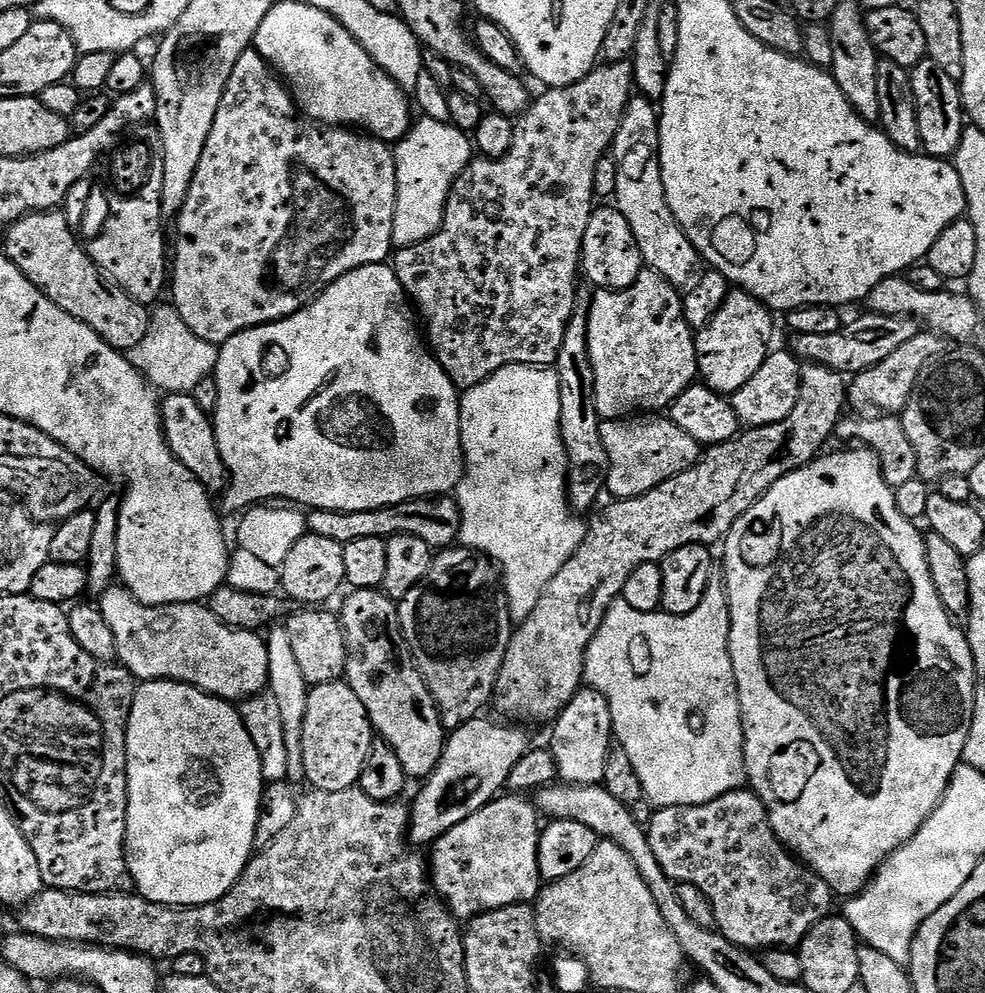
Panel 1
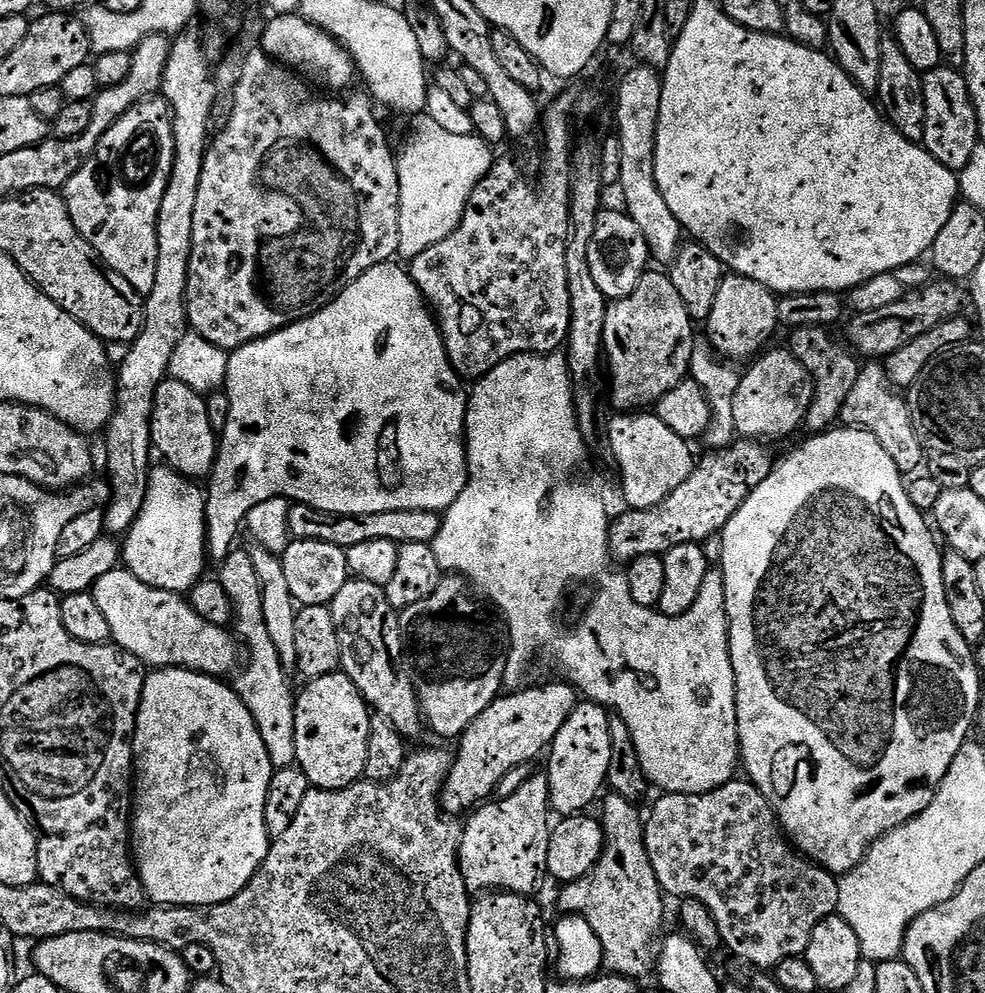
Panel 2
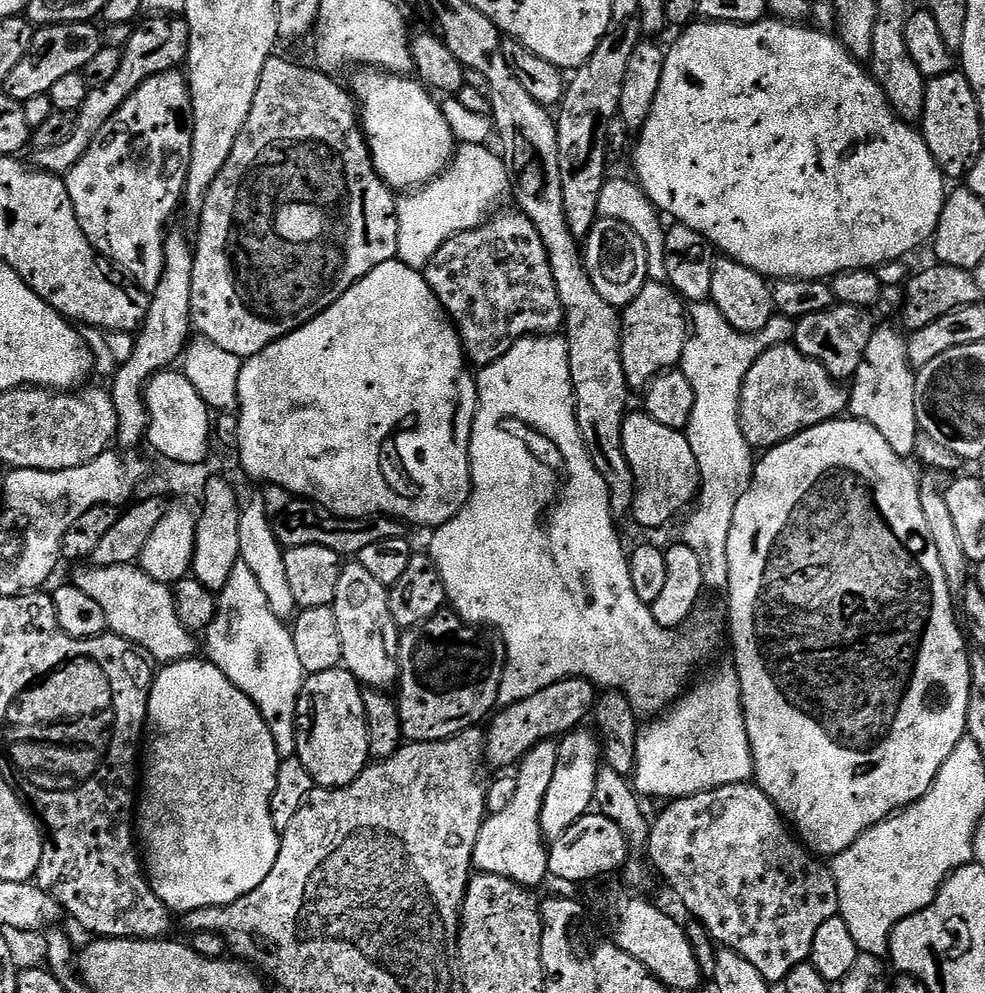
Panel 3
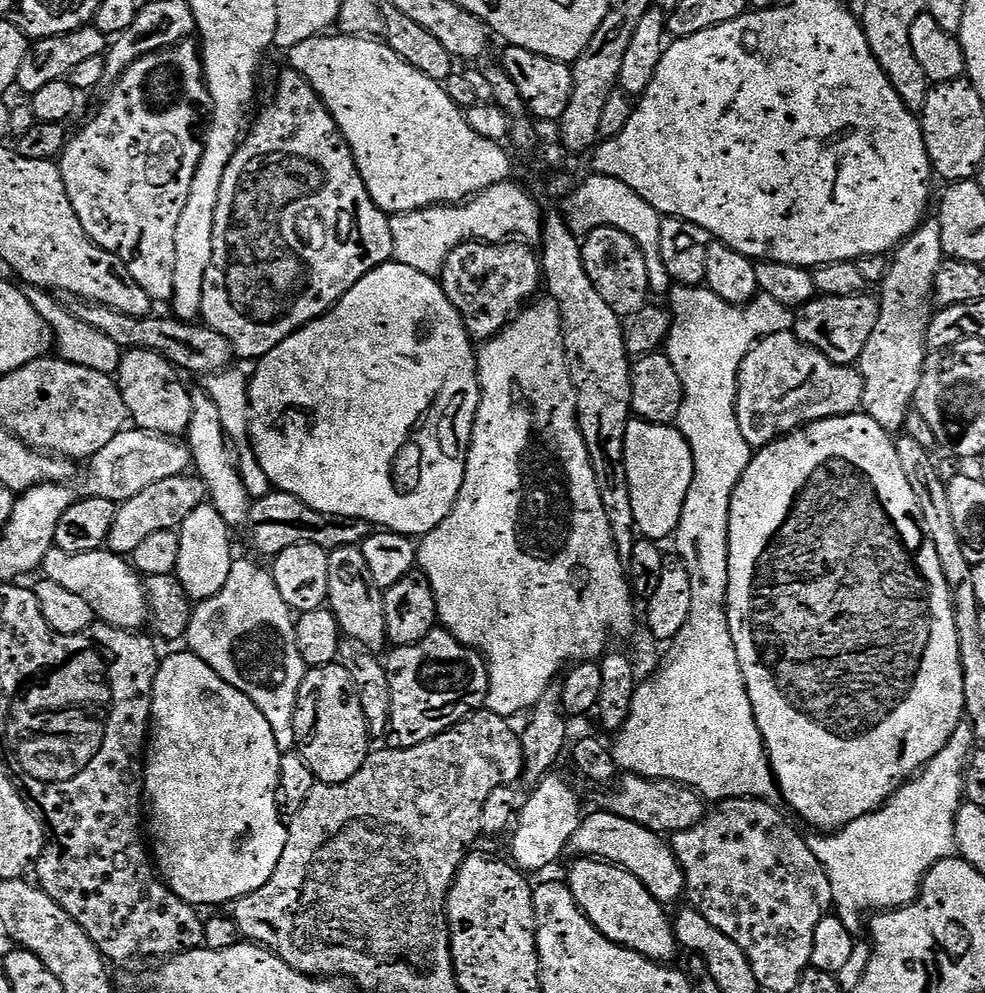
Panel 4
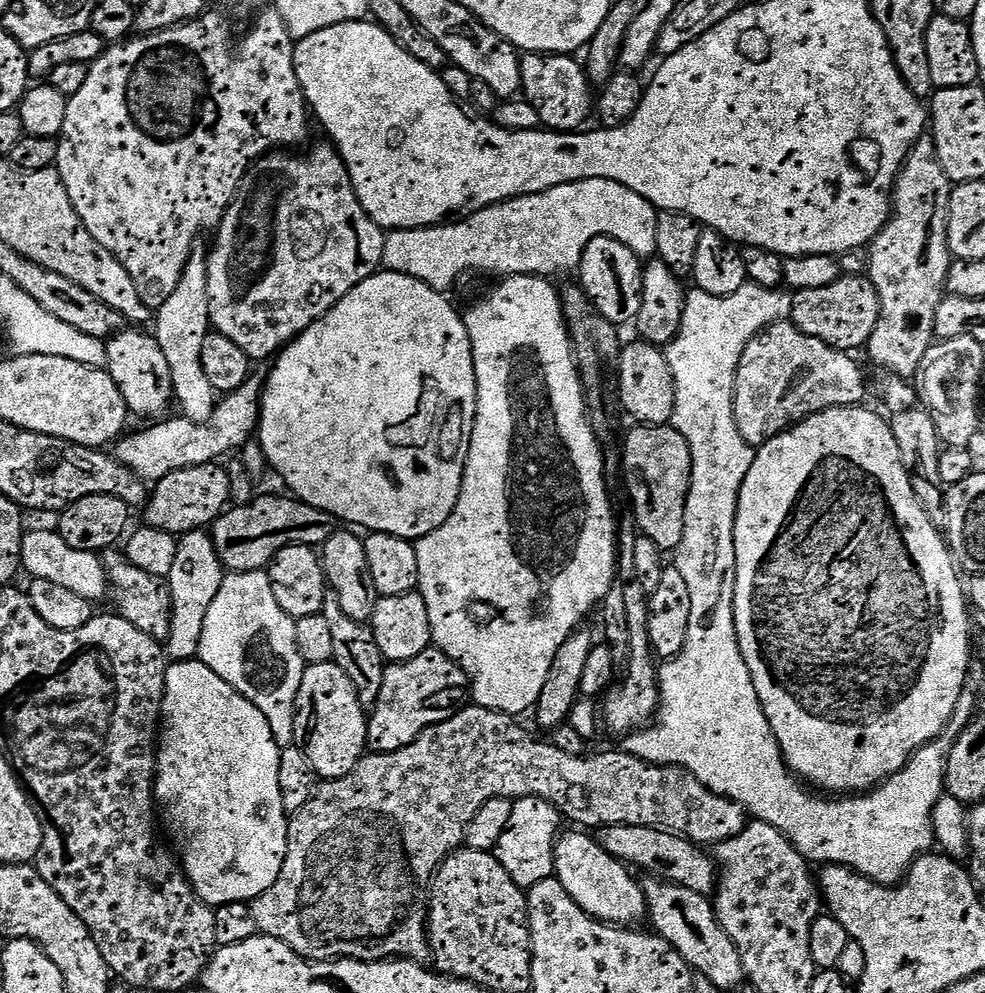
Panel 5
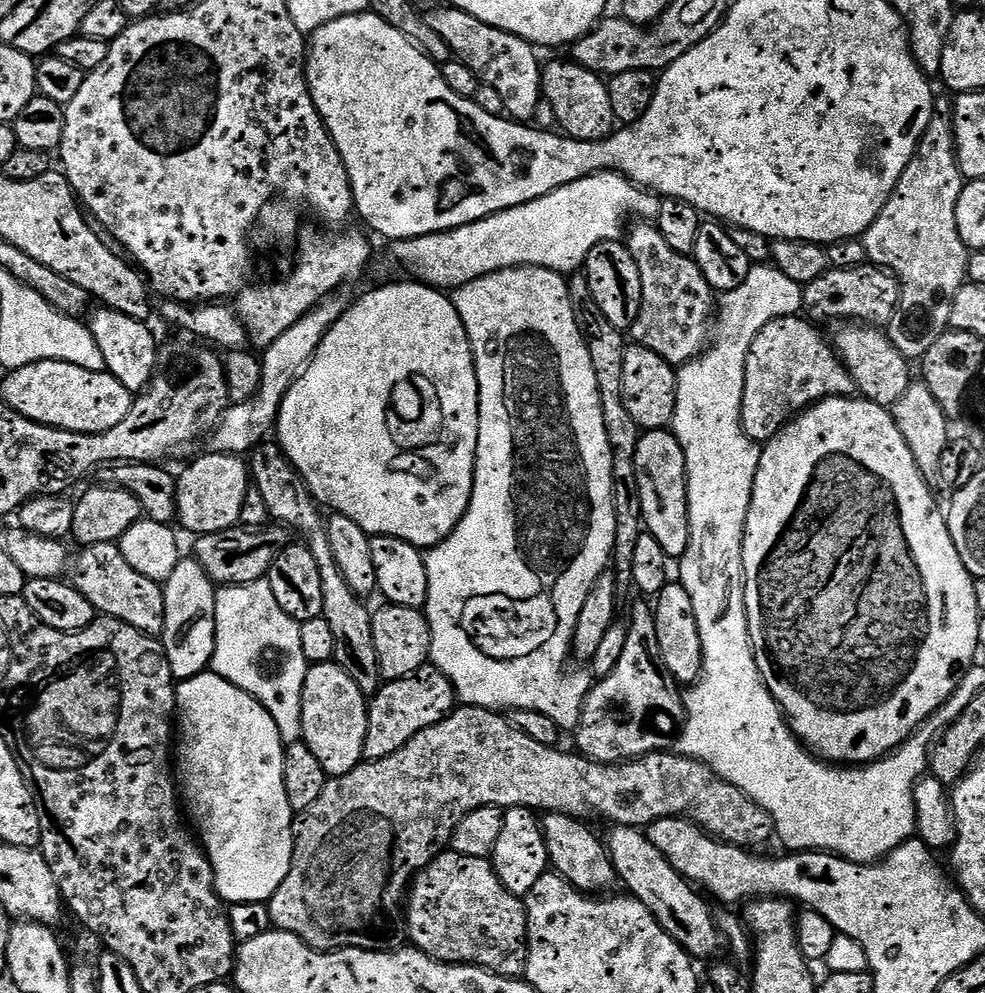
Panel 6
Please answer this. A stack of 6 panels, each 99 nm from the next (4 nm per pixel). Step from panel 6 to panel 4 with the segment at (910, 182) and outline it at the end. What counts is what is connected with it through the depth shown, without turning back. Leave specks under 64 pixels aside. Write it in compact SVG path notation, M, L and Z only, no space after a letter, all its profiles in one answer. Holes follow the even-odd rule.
M939 223L921 224L913 236L895 249L891 259L891 273L878 292L878 326L874 326L870 342L866 342L858 367L864 379L863 411L890 434L900 434L905 431L907 416L930 355L928 327L934 315L936 275L946 259Z

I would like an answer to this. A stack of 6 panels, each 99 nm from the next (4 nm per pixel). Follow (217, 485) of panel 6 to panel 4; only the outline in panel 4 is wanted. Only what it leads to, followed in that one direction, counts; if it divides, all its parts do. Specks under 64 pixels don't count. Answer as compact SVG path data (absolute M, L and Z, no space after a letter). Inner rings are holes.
M195 474L162 478L162 482L154 482L154 486L146 486L146 490L142 490L142 494L136 494L134 498L124 501L117 507L114 526L110 526L110 538L106 545L107 551L113 552L116 556L131 557L132 552L138 550L138 546L142 546L142 542L146 542L146 538L150 538L150 534L179 529L180 525L186 522L186 518L190 518L190 514L194 514L194 510L201 508L208 499L207 486Z

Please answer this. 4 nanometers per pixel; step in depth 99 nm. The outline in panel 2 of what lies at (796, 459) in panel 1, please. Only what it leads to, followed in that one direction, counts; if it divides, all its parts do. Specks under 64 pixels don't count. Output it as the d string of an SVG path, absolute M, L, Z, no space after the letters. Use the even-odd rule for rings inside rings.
M806 324L795 329L792 336L790 351L792 355L806 366L806 370L811 374L812 380L816 384L816 393L812 409L806 414L803 427L809 428L807 431L812 434L827 432L840 420L840 411L849 396L850 390L854 387L854 382L858 382L862 364L857 353L853 351L847 343L835 340L831 336L829 329L815 324ZM740 438L727 448L709 451L709 456L701 460L699 457L690 478L657 508L624 510L608 529L608 547L613 557L631 562L640 556L660 556L679 544L705 542L712 535L723 533L742 502L772 473L774 460L764 448L767 447L761 441Z

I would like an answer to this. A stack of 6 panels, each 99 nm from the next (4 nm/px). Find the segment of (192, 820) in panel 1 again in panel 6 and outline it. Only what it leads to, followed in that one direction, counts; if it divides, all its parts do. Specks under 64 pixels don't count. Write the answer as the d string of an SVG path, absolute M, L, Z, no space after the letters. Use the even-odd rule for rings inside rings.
M205 670L199 672L194 678L177 683L175 719L178 721L178 740L180 736L180 749L177 752L175 749L174 752L174 779L178 785L178 796L182 801L183 811L186 813L187 819L194 825L194 828L194 823L196 823L197 829L195 828L195 831L202 841L202 847L208 861L212 863L212 876L216 879L216 890L220 893L221 901L228 904L237 904L238 902L263 904L271 900L272 895L278 890L278 886L282 886L286 874L290 874L292 855L296 845L294 813L290 806L290 798L286 798L286 782L282 778L282 762L284 761L286 745L284 739L278 734L278 726L274 722L274 718L270 718L267 710L250 694L246 694L246 690L234 686L230 681L222 678L214 671Z

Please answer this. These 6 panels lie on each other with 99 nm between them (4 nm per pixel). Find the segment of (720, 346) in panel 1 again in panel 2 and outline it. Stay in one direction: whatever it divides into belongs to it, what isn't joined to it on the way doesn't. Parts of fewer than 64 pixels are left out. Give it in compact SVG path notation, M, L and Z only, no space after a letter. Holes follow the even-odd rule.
M735 274L725 275L722 286L718 286L718 298L714 298L714 310L710 310L706 321L708 332L712 335L711 343L718 349L719 355L732 362L748 359L751 361L753 358L759 357L769 347L768 339L775 334L776 323L782 320L782 312L776 309L776 300L777 297L772 291L766 286L754 282L754 278Z

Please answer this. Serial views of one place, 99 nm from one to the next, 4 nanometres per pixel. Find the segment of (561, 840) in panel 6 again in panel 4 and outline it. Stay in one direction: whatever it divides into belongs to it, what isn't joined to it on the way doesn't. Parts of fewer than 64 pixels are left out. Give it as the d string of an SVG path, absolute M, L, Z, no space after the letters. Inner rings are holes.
M580 858L575 861L572 873L566 877L568 889L590 923L610 942L634 950L657 962L672 962L678 953L676 930L671 915L667 916L665 905L659 904L625 868L605 864L602 860Z

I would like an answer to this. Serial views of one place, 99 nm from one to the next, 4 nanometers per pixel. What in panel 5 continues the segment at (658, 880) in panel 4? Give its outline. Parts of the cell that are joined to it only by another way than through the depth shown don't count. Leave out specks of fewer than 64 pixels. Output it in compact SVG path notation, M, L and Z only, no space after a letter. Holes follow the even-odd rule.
M614 826L602 832L602 843L615 860L623 860L633 869L641 868L649 877L659 878L670 884L677 884L686 890L694 890L706 897L713 895L718 869L713 857L701 850L691 840L675 832L646 826Z

